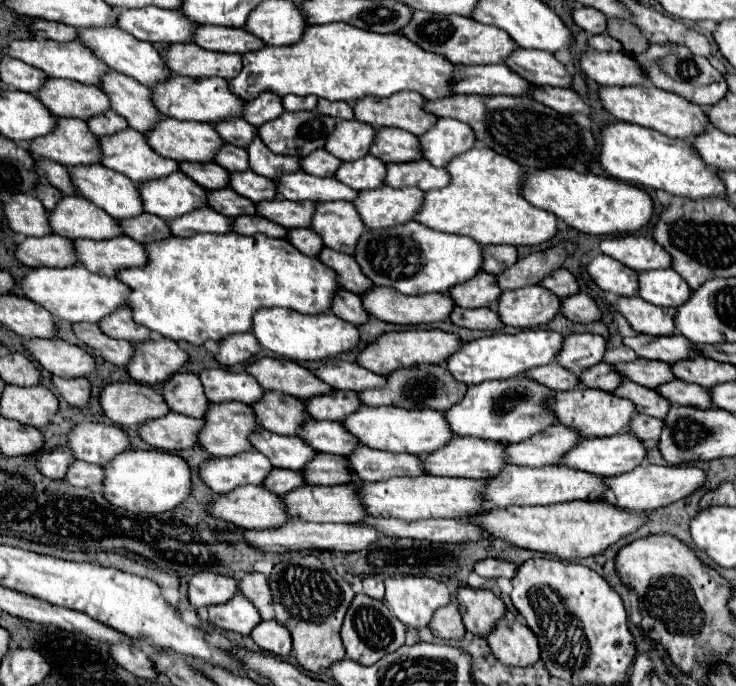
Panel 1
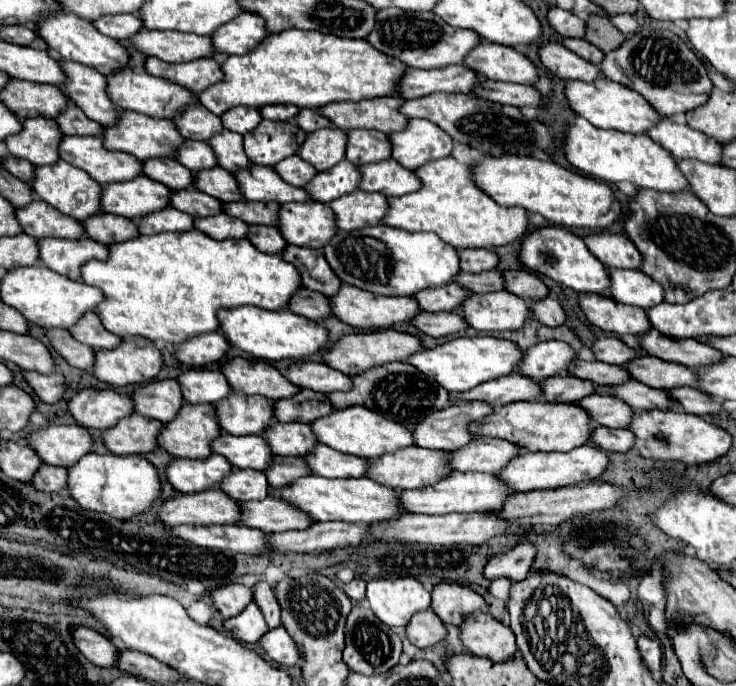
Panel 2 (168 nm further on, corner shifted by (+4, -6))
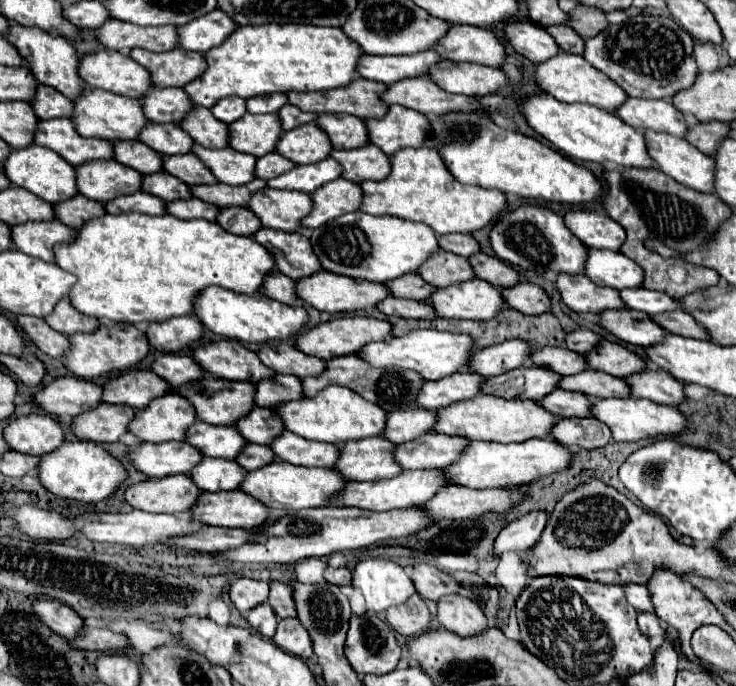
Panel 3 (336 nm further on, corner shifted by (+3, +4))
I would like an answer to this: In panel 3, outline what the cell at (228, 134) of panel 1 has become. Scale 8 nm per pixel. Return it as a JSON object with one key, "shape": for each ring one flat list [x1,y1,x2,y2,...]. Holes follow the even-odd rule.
{"shape":[[153,86,151,92,143,98,143,112,151,122,175,122,193,108,193,102,181,88,157,88]]}

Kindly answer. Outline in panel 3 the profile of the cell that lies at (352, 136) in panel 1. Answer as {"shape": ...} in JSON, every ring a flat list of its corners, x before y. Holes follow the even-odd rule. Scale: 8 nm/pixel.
{"shape":[[303,124,283,132,275,152,293,164,313,164,329,156,331,142,327,134,317,128,317,124]]}

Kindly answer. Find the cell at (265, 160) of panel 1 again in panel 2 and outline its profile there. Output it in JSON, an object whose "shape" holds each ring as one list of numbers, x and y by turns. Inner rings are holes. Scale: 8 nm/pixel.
{"shape":[[220,132,218,138,214,136,208,142,218,158,218,166,226,168,228,172,238,172,238,170,246,170,252,162,246,158,246,152,242,150,242,136,234,134,234,132]]}

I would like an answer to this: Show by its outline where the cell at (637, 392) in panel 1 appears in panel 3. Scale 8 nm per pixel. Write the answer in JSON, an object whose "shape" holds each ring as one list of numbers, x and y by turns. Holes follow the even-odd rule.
{"shape":[[561,388,549,392,543,400,539,400,539,406,547,408,547,412,553,412,559,418,585,418,591,410,589,398,585,394,565,392]]}

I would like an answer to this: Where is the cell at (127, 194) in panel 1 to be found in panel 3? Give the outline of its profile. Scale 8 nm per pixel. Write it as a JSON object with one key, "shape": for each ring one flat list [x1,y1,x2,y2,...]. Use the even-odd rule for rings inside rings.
{"shape":[[31,144,27,148,13,148,7,156,7,160,1,164,5,176,9,178,11,184,25,188,29,192,33,192,35,196,43,198,45,202,57,204,61,200,67,200,71,196,77,194,77,184,75,184,75,168,71,164,67,164,59,154]]}

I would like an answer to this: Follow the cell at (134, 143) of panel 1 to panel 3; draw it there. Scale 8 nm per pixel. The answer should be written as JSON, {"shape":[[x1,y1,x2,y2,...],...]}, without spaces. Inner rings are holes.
{"shape":[[69,118,39,120,33,142,57,152,73,166,79,166,89,160,113,158,113,146,109,140,79,136]]}

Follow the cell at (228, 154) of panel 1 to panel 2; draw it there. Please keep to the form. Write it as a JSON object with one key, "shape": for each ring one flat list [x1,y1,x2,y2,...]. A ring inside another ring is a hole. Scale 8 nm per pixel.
{"shape":[[186,140,186,144,182,144,178,148,176,160,194,172,218,166,218,158,216,158,212,146,208,146,206,142,194,142,194,140,192,142]]}

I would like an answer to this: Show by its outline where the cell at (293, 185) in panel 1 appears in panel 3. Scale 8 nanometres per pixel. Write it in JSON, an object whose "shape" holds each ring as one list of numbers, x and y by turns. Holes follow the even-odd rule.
{"shape":[[199,144,195,148,191,148,191,154,195,154,219,182,239,186,239,184,247,184,255,178,255,174,253,174,255,156,235,152,233,148,213,150,213,148,203,148]]}

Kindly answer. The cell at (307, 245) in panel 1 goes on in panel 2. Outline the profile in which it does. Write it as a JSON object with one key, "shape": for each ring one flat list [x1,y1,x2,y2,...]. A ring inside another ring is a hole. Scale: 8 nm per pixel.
{"shape":[[250,226,248,240,266,254,282,254,282,248,288,246,282,232,274,226]]}

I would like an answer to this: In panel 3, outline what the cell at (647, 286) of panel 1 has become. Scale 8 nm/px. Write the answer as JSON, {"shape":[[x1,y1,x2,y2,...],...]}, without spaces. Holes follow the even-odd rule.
{"shape":[[587,248,585,276,599,284,615,290,639,288,643,282,643,270,621,252]]}

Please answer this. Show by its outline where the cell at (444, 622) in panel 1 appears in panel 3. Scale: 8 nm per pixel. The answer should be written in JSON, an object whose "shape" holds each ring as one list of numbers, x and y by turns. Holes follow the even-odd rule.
{"shape":[[413,594,407,602,389,608,385,614,387,614,387,624,397,634,403,636,419,636,421,632,427,630,431,622,431,614,419,594]]}

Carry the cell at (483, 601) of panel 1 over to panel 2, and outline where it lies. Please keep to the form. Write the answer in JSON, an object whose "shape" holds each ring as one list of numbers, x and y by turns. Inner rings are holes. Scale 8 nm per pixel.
{"shape":[[442,582,432,590,432,610,444,624,460,626,462,618,480,610,488,610,488,606,486,600,468,586]]}

